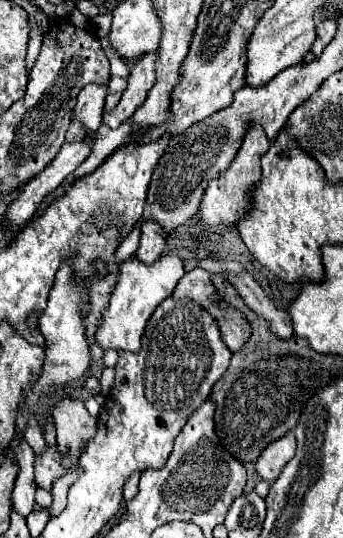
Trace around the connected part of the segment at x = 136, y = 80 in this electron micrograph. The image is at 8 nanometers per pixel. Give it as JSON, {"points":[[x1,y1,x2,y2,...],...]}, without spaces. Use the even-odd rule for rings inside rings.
{"points":[[145,53,143,57,131,63,127,89,123,91,119,105,111,113,103,115,105,125,117,129,133,115,133,109,137,109,137,105,145,101,145,93,149,93,149,89,155,85,155,61,157,61,157,53]]}

